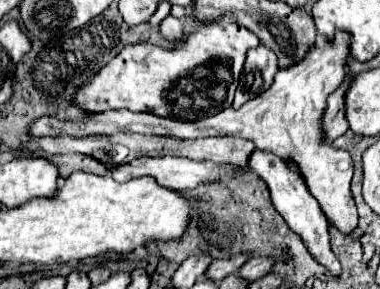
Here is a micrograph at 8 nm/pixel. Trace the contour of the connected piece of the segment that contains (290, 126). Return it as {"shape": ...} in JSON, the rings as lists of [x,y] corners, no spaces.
{"shape":[[[336,33],[334,41],[318,37],[316,47],[306,55],[304,61],[292,65],[288,69],[280,69],[274,77],[270,89],[262,95],[246,101],[240,109],[224,109],[214,117],[206,117],[202,121],[186,123],[180,119],[164,119],[150,113],[134,113],[126,109],[118,111],[102,111],[88,115],[78,121],[56,119],[56,117],[38,117],[32,121],[28,135],[44,137],[44,135],[98,135],[98,133],[144,133],[144,135],[170,135],[178,139],[200,139],[200,137],[224,137],[234,135],[242,139],[250,139],[256,143],[256,149],[274,153],[282,157],[286,163],[294,163],[298,167],[300,177],[304,179],[310,195],[318,201],[322,213],[326,215],[330,227],[338,229],[342,235],[350,235],[358,227],[358,211],[350,191],[352,181],[352,159],[344,149],[332,147],[322,133],[322,113],[326,109],[328,95],[344,81],[344,65],[348,59],[348,37],[346,33]]]}

